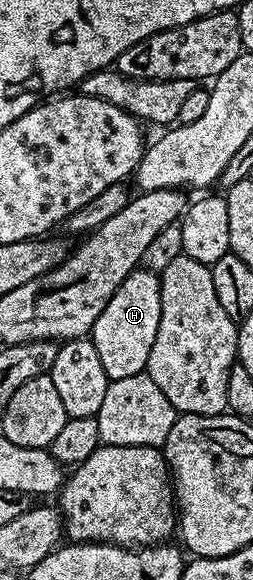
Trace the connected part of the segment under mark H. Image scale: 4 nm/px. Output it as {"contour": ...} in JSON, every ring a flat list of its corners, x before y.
{"contour":[[146,267,133,270,125,283,121,283,121,287,117,287,117,291,105,303,105,311,97,315,97,323,93,323,89,334,89,340,97,347,101,367,105,367,108,382,128,378,146,370,149,351,153,347,153,339,157,337,160,315,159,273]]}

